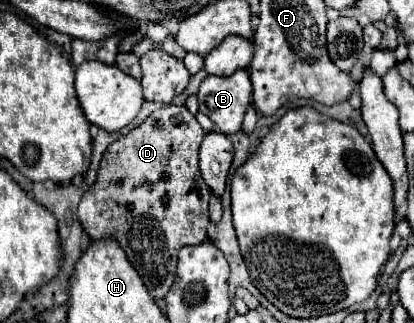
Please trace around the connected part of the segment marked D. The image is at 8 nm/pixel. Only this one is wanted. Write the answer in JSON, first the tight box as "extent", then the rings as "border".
{"extent":[77,104,209,300],"border":[[[169,104],[165,108],[155,110],[143,124],[133,128],[129,134],[119,136],[113,144],[107,146],[101,158],[97,180],[79,202],[77,216],[85,232],[93,240],[113,236],[125,250],[127,258],[131,260],[155,300],[165,300],[175,280],[179,248],[207,240],[209,186],[205,186],[197,164],[197,150],[201,138],[203,128],[197,124],[195,116],[185,106]]]}

